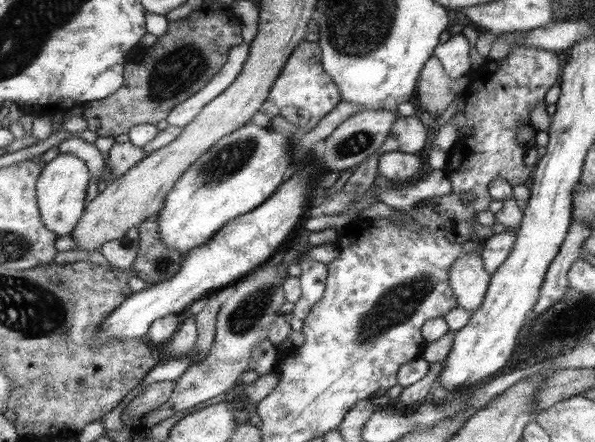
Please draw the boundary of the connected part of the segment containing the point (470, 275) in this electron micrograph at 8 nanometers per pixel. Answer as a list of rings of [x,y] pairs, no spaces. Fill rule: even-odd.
[[[474,248],[449,268],[449,286],[457,299],[456,307],[469,312],[477,310],[489,284],[490,277],[480,257],[482,248]]]

